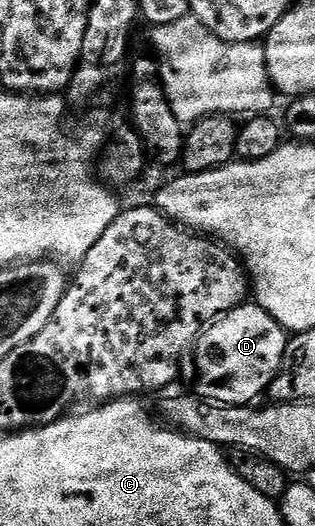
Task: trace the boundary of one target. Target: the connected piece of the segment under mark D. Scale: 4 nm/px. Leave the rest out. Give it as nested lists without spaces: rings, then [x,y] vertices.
[[[249,301],[209,324],[195,344],[197,355],[196,394],[215,403],[243,407],[268,392],[271,381],[281,370],[287,332],[273,318]]]

